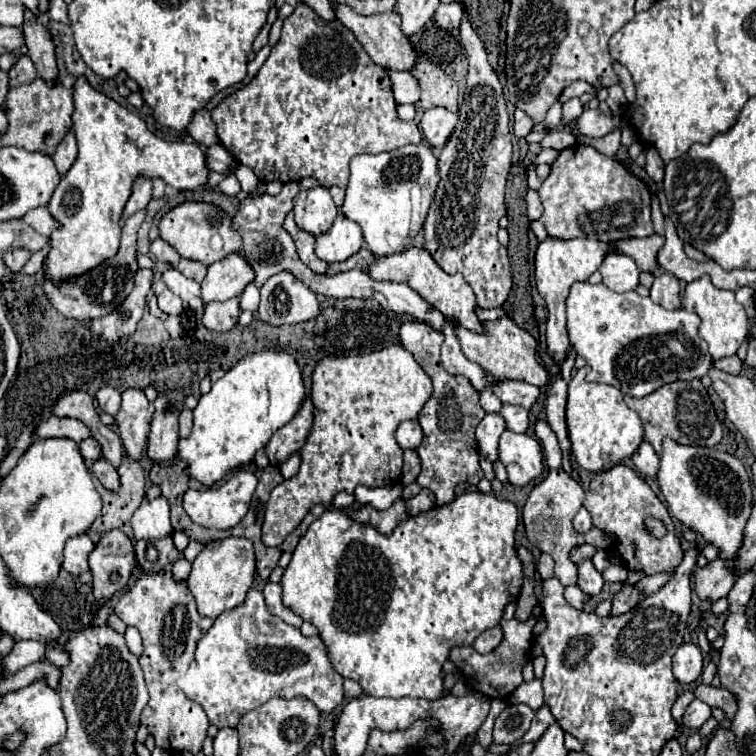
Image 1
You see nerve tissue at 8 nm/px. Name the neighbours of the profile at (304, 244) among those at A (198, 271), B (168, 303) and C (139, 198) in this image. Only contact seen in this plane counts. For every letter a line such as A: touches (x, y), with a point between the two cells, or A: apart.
A: apart
B: apart
C: apart

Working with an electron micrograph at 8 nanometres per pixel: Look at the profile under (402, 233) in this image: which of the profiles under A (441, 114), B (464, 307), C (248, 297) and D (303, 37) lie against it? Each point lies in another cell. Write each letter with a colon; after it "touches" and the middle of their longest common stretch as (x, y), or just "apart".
A: touches (427, 144)
B: touches (393, 253)
C: apart
D: touches (374, 153)

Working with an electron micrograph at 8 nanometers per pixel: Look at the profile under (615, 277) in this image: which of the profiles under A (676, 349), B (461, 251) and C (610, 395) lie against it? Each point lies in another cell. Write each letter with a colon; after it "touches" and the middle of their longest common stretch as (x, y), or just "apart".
A: touches (615, 290)
B: apart
C: apart

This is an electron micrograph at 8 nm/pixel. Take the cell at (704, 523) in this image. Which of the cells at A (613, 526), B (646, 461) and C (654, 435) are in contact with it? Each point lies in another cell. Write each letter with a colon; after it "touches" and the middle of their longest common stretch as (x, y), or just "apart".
A: touches (670, 515)
B: touches (658, 466)
C: touches (683, 444)

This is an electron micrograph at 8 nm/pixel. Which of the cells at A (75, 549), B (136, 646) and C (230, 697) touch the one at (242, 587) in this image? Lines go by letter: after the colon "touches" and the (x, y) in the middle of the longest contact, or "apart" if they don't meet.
A: apart
B: apart
C: touches (235, 606)

